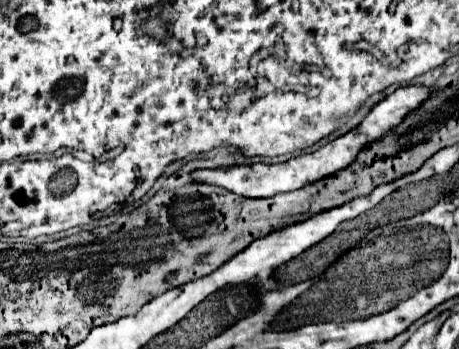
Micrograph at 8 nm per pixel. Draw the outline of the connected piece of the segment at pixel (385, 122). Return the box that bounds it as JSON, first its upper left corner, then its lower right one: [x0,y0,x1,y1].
[191,86,431,198]

